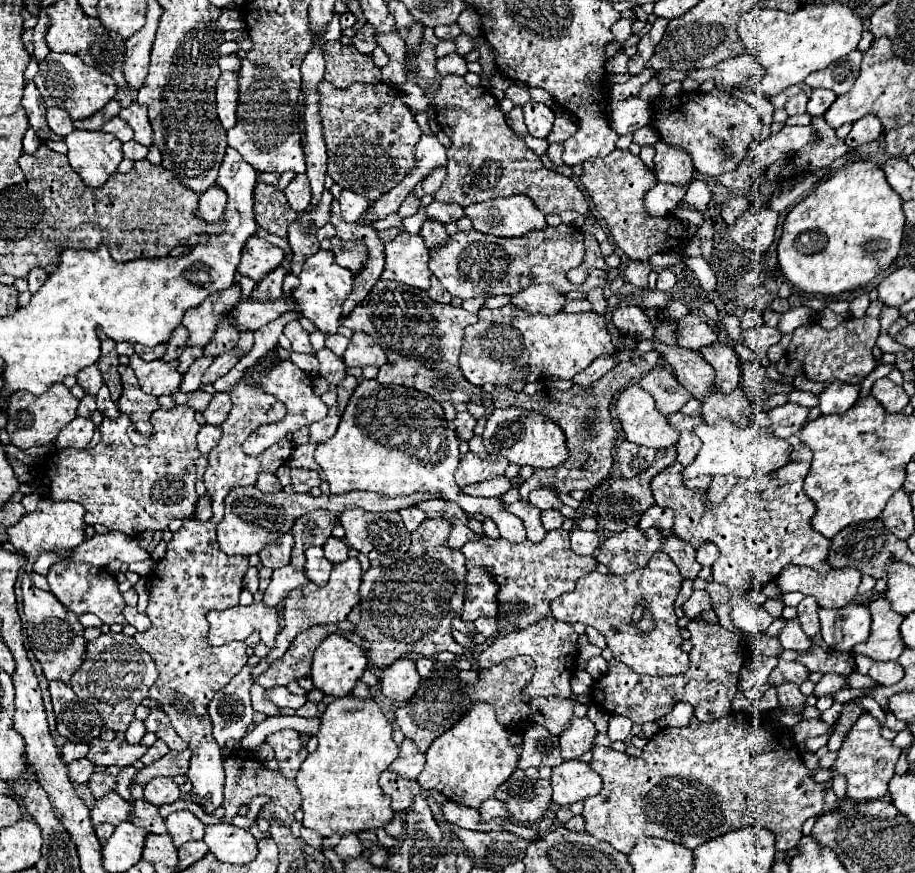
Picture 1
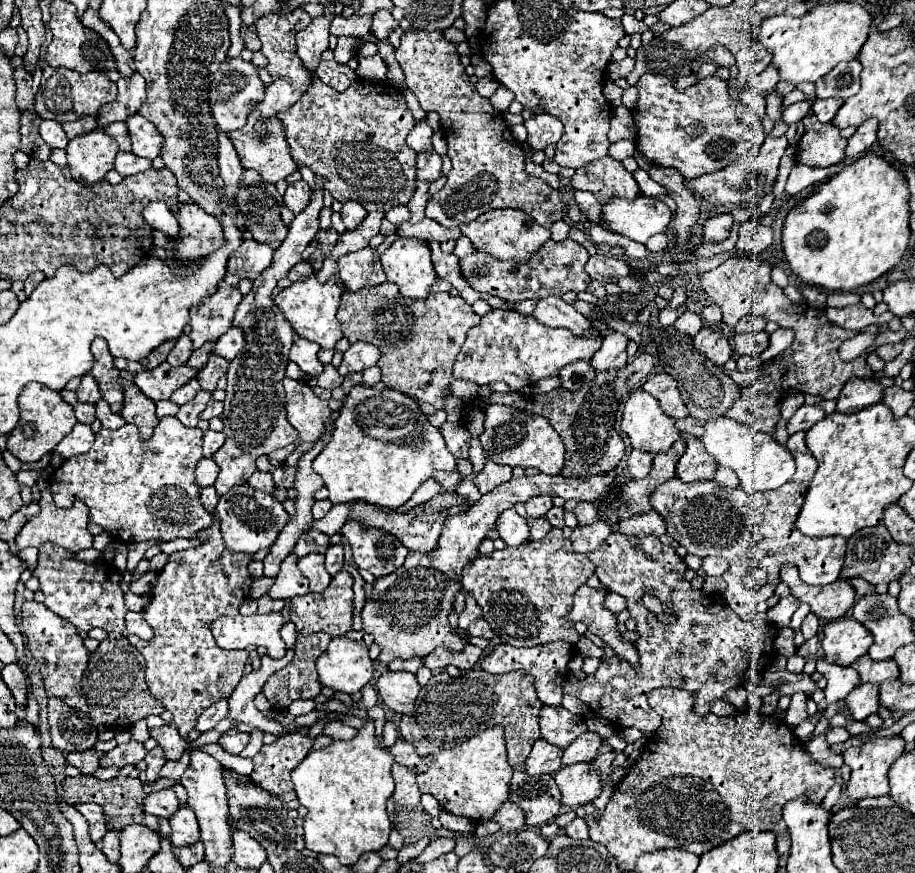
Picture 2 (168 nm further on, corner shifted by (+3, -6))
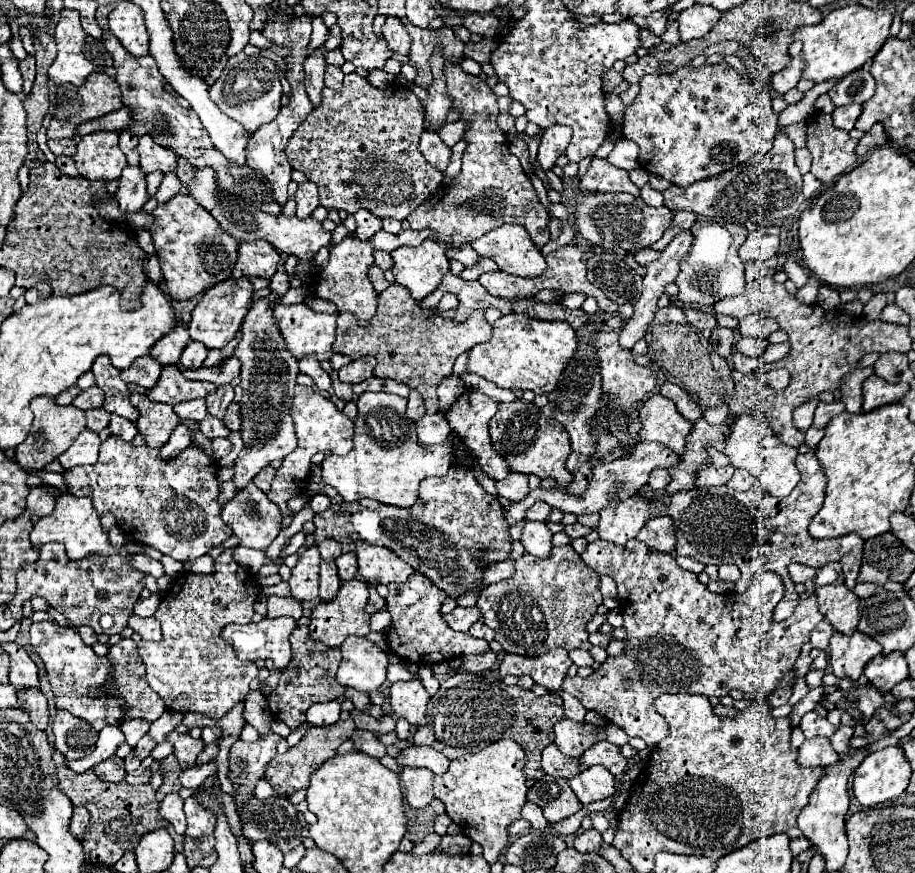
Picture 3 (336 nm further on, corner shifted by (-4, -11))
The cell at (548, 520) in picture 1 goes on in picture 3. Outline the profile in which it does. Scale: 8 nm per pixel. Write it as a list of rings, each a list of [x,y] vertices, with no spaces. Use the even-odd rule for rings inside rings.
[[[574,523],[574,525],[566,525],[566,527],[564,527],[564,533],[566,533],[568,537],[572,537],[572,539],[578,539],[578,537],[586,537],[590,531],[592,531],[590,527],[586,527],[586,525],[580,525],[580,523]]]

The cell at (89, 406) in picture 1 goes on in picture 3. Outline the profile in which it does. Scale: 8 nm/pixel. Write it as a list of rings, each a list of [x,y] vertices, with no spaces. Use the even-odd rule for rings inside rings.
[[[90,409],[90,411],[86,411],[86,419],[88,419],[88,429],[100,433],[104,427],[108,427],[110,413],[104,409]]]

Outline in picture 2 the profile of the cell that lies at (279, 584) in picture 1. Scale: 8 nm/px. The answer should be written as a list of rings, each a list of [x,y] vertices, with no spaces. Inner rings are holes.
[[[289,554],[287,560],[281,562],[281,570],[275,576],[275,584],[271,586],[269,596],[273,600],[291,600],[291,598],[307,594],[307,592],[309,592],[309,582],[297,568],[295,554]]]

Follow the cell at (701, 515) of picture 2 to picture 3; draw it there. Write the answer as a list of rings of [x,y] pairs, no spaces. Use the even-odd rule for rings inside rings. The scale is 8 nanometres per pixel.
[[[814,453],[798,455],[796,467],[800,471],[800,483],[788,497],[772,497],[770,493],[760,493],[756,489],[750,491],[734,491],[726,485],[680,491],[672,495],[670,517],[674,519],[676,529],[676,553],[692,557],[704,565],[708,563],[734,563],[742,577],[735,582],[734,592],[738,594],[748,591],[750,581],[758,573],[774,573],[773,583],[781,581],[784,585],[784,597],[774,607],[774,619],[782,621],[794,613],[798,603],[794,583],[788,577],[788,565],[804,563],[814,569],[820,569],[830,563],[838,563],[844,571],[846,587],[854,589],[856,577],[862,565],[862,549],[864,539],[858,535],[846,535],[838,539],[818,541],[808,535],[808,523],[816,515],[816,511],[824,503],[824,487],[826,477],[822,477],[818,459]],[[760,493],[760,495],[754,495]]]

